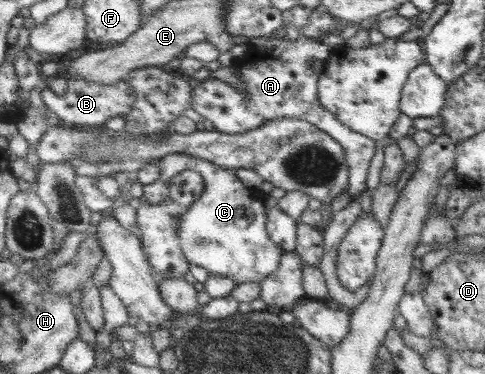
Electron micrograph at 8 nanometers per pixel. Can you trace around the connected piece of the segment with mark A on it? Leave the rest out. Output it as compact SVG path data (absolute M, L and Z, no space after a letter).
M274 34L264 36L266 42L262 46L254 46L248 41L244 55L233 58L232 67L239 73L243 87L232 87L214 78L192 82L189 107L208 119L220 133L244 133L276 118L296 118L311 123L335 139L344 150L348 170L346 192L350 197L358 197L365 189L366 169L374 155L374 142L350 131L320 106L316 98L318 75L306 64L311 59L323 63L331 52L330 47L324 41L306 39L302 35L288 43L284 37L276 40Z

